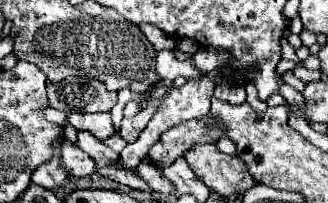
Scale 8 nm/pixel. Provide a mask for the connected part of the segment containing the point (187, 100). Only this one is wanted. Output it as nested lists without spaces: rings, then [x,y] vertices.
[[[204,75],[204,77],[200,77],[200,79],[190,79],[190,81],[184,83],[182,87],[174,87],[174,89],[170,91],[170,95],[164,99],[164,103],[160,105],[160,109],[156,111],[156,115],[152,117],[152,121],[148,123],[148,127],[140,133],[140,137],[138,137],[134,143],[130,143],[130,145],[124,147],[124,151],[122,151],[124,167],[136,169],[136,167],[138,167],[136,161],[140,161],[140,157],[142,157],[144,153],[148,153],[154,143],[160,141],[160,135],[162,135],[164,131],[168,131],[168,129],[172,129],[172,127],[178,127],[178,125],[182,125],[182,123],[186,123],[186,121],[190,121],[190,119],[202,119],[202,117],[206,117],[208,111],[210,111],[212,97],[214,97],[214,81],[212,81],[208,75]]]

